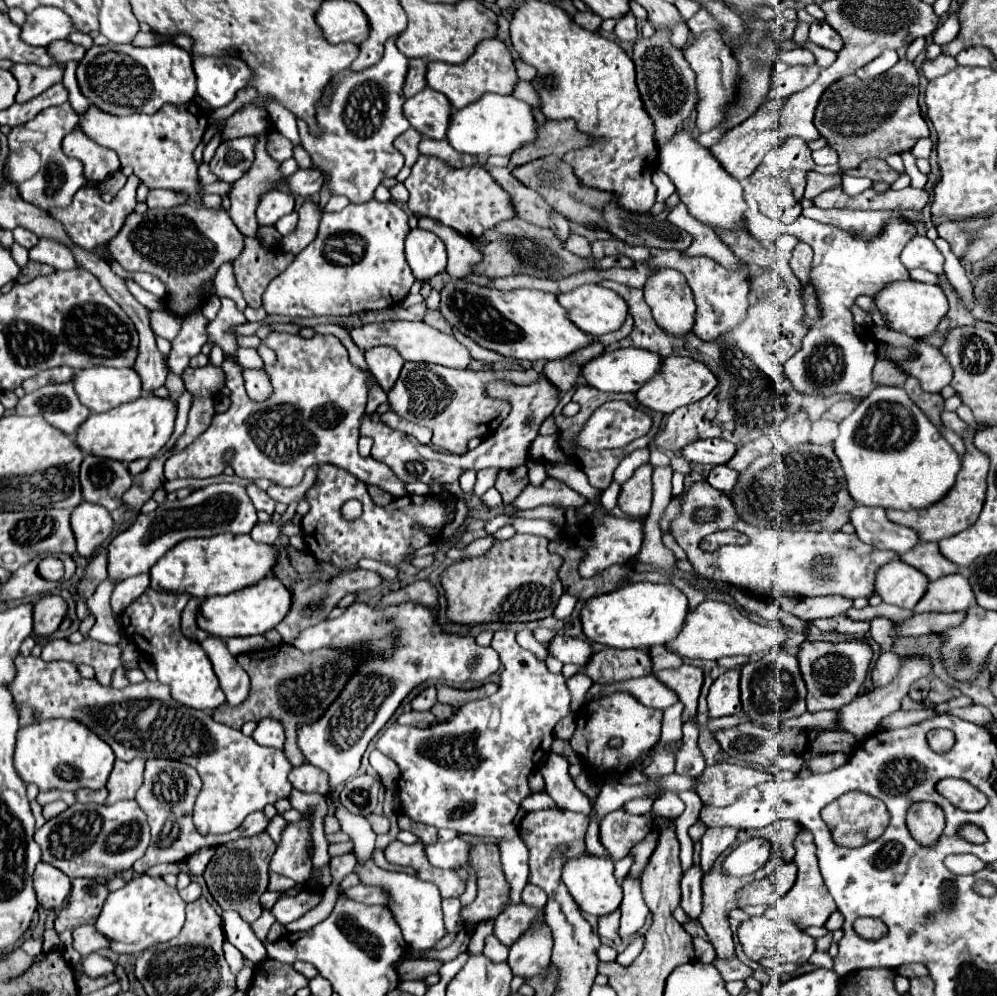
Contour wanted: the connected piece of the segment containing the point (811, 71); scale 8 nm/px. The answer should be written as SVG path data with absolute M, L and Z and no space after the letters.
M808 64L808 66L788 66L782 68L778 72L778 76L774 78L774 86L770 90L770 100L778 100L786 98L786 94L794 94L798 90L804 90L804 86L812 84L816 80L820 72L820 66Z

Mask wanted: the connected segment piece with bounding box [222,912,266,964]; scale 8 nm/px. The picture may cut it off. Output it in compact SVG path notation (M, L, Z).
M224 912L222 926L224 926L226 940L230 944L234 944L248 962L258 964L258 962L266 960L264 944L254 936L250 924L246 924L236 912Z

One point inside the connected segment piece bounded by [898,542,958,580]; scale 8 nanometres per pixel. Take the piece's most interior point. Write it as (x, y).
(925, 557)

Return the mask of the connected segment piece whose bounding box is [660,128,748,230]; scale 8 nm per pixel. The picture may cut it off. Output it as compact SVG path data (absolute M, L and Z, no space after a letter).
M688 128L678 130L668 142L664 142L660 148L660 170L668 174L680 192L680 200L688 206L692 216L700 218L700 222L708 224L714 230L744 228L742 222L748 204L742 196L742 184L722 168L716 156L706 146L702 146Z

